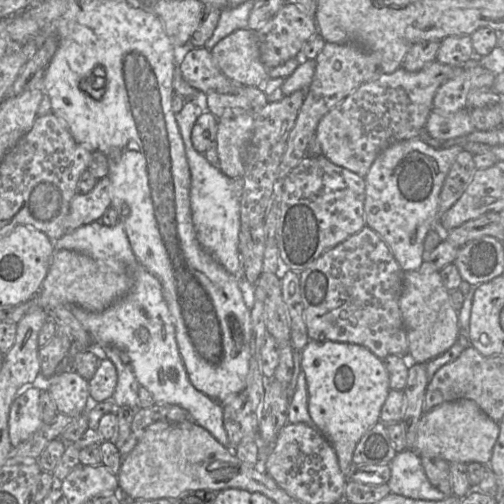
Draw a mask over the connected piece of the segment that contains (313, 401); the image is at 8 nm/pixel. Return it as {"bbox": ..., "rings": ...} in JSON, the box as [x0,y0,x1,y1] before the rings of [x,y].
{"bbox":[301,340,390,478],"rings":[[[310,340],[301,350],[301,370],[305,374],[308,391],[308,411],[315,428],[333,447],[339,467],[347,478],[354,465],[353,451],[360,438],[380,421],[381,408],[390,390],[389,376],[382,359],[362,345]]]}

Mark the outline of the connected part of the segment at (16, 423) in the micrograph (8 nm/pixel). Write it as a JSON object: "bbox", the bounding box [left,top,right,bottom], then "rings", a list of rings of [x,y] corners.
{"bbox":[9,387,42,447],"rings":[[[25,387],[15,398],[9,413],[9,436],[12,447],[30,438],[42,425],[39,408],[41,390]]]}

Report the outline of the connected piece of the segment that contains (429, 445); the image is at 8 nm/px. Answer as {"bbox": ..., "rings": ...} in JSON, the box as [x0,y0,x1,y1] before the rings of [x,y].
{"bbox":[412,399,499,463],"rings":[[[457,399],[443,402],[432,410],[422,413],[416,430],[412,451],[447,462],[489,463],[493,446],[499,435],[499,425],[472,400]]]}

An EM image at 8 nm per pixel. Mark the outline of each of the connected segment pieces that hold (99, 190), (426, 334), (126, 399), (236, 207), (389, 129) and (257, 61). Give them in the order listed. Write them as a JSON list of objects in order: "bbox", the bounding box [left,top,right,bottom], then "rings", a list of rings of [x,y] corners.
[{"bbox":[64,178,112,233],"rings":[[[99,178],[94,188],[86,194],[76,193],[70,203],[69,213],[64,220],[66,233],[99,220],[112,205],[111,180]]]},{"bbox":[399,261,460,363],"rings":[[[424,261],[416,270],[404,271],[399,308],[407,334],[408,353],[417,363],[426,363],[444,353],[455,343],[460,334],[458,311],[450,303],[449,291],[443,285],[439,270],[428,261]]]},{"bbox":[96,345,140,410],"rings":[[[96,345],[96,351],[103,351],[106,358],[111,360],[117,371],[117,385],[112,396],[113,403],[116,407],[128,406],[132,410],[140,409],[138,399],[139,383],[133,373],[132,366],[123,364],[120,355],[114,353],[112,345]]]},{"bbox":[175,99,242,276],"rings":[[[197,99],[186,100],[175,118],[183,139],[186,157],[190,169],[190,205],[196,238],[227,272],[239,276],[242,273],[242,259],[239,253],[239,233],[241,230],[240,202],[233,194],[231,181],[219,167],[211,165],[205,156],[195,150],[191,140],[191,131],[197,118],[205,111],[198,106]]]},{"bbox":[315,56,478,177],"rings":[[[474,56],[462,66],[435,60],[418,72],[409,72],[400,67],[393,73],[383,73],[378,79],[362,84],[318,123],[315,137],[322,155],[333,164],[364,177],[376,157],[387,147],[420,136],[434,109],[433,98],[438,88],[464,70],[478,65],[478,57]]]},{"bbox":[210,30,268,87],"rings":[[[235,30],[210,51],[221,72],[239,85],[261,87],[268,78],[255,31]]]}]

